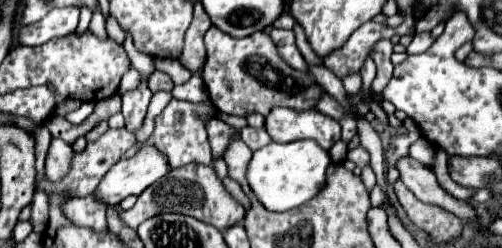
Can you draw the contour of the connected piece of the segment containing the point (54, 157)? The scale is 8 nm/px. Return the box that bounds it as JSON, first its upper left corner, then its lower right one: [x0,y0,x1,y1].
[45,138,73,182]

